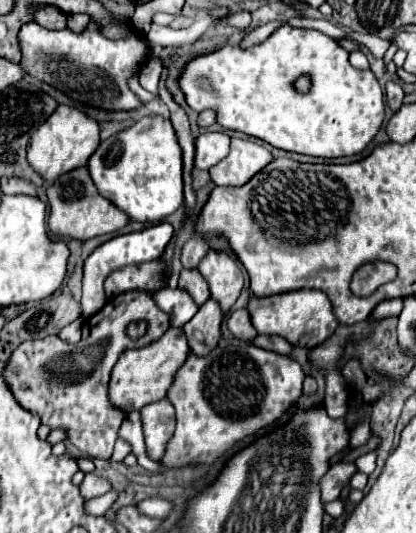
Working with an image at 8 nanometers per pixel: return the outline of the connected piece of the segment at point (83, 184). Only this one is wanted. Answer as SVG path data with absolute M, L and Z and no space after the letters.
M82 165L58 177L58 181L54 181L52 185L48 185L48 201L50 201L50 217L48 217L50 231L60 237L86 241L96 235L114 233L130 221L130 217L126 217L122 209L118 209L116 205L110 205L110 201L106 201L106 197L102 197L98 189L94 189L94 181L88 173L88 165Z

